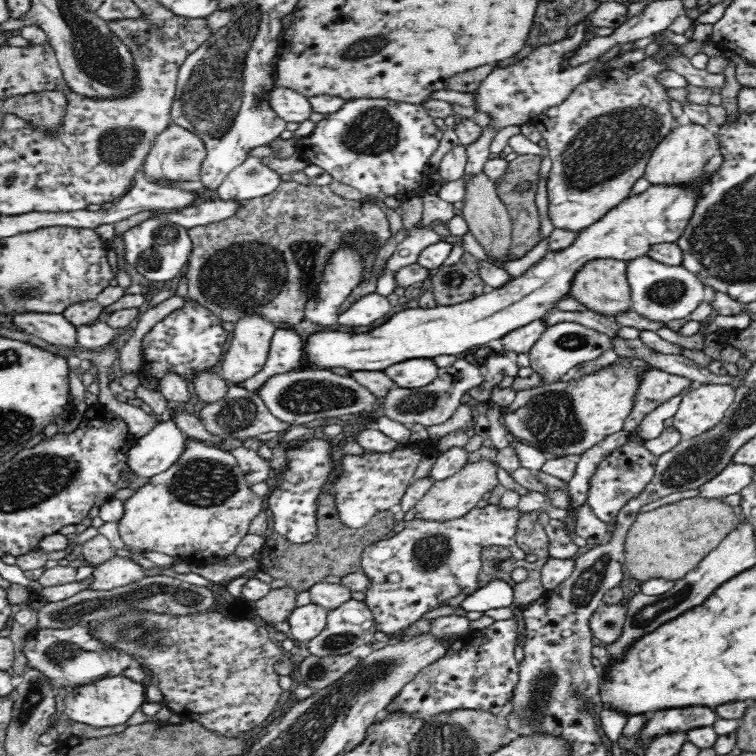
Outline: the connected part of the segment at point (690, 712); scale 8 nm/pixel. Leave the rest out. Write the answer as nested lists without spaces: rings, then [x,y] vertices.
[[[684,706],[684,708],[666,708],[666,710],[660,710],[660,712],[654,712],[650,722],[640,731],[644,748],[645,742],[654,734],[664,734],[666,730],[682,730],[682,732],[686,732],[686,730],[696,728],[696,726],[712,726],[716,718],[718,716],[710,706]]]

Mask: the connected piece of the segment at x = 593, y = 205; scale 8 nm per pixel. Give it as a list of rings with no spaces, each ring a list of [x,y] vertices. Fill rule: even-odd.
[[[648,57],[628,68],[603,70],[593,81],[576,86],[575,92],[560,106],[554,106],[530,120],[547,142],[552,166],[546,181],[547,216],[558,230],[578,232],[596,224],[608,211],[630,196],[632,184],[644,176],[648,159],[656,145],[674,126],[666,88],[655,81],[655,74],[664,70],[661,62]]]

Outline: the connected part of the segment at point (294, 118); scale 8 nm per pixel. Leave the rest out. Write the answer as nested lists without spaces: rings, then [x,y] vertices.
[[[276,82],[273,86],[274,88],[268,94],[267,103],[280,118],[298,125],[310,116],[311,106],[306,97]]]

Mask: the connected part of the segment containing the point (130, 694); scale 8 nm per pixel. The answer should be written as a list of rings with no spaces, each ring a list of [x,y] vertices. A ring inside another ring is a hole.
[[[120,675],[79,685],[68,692],[64,700],[64,712],[76,724],[82,722],[94,728],[115,728],[120,724],[126,724],[136,710],[142,709],[142,705],[147,702],[145,687],[143,683],[132,682]]]

